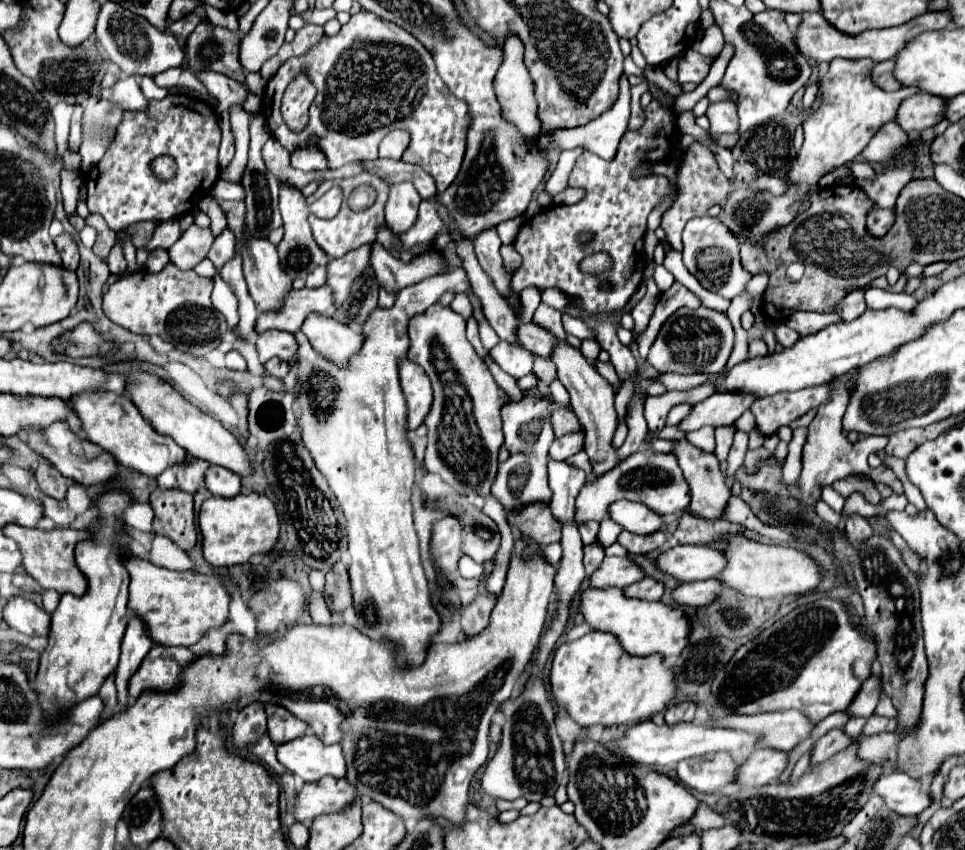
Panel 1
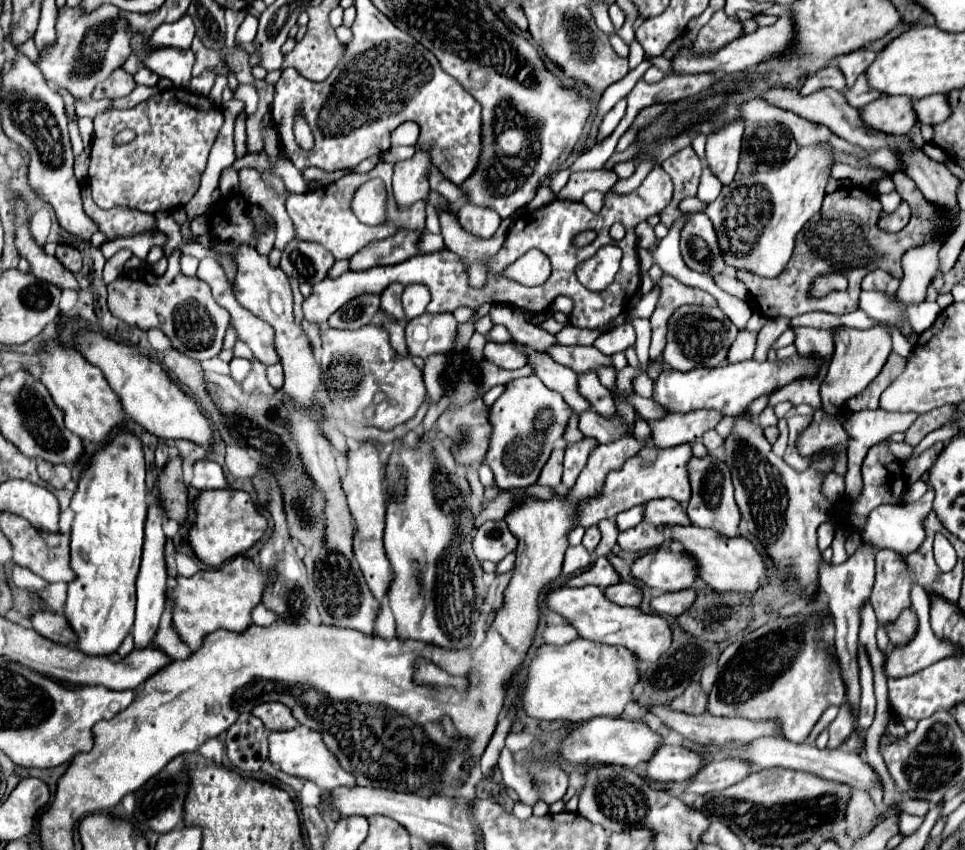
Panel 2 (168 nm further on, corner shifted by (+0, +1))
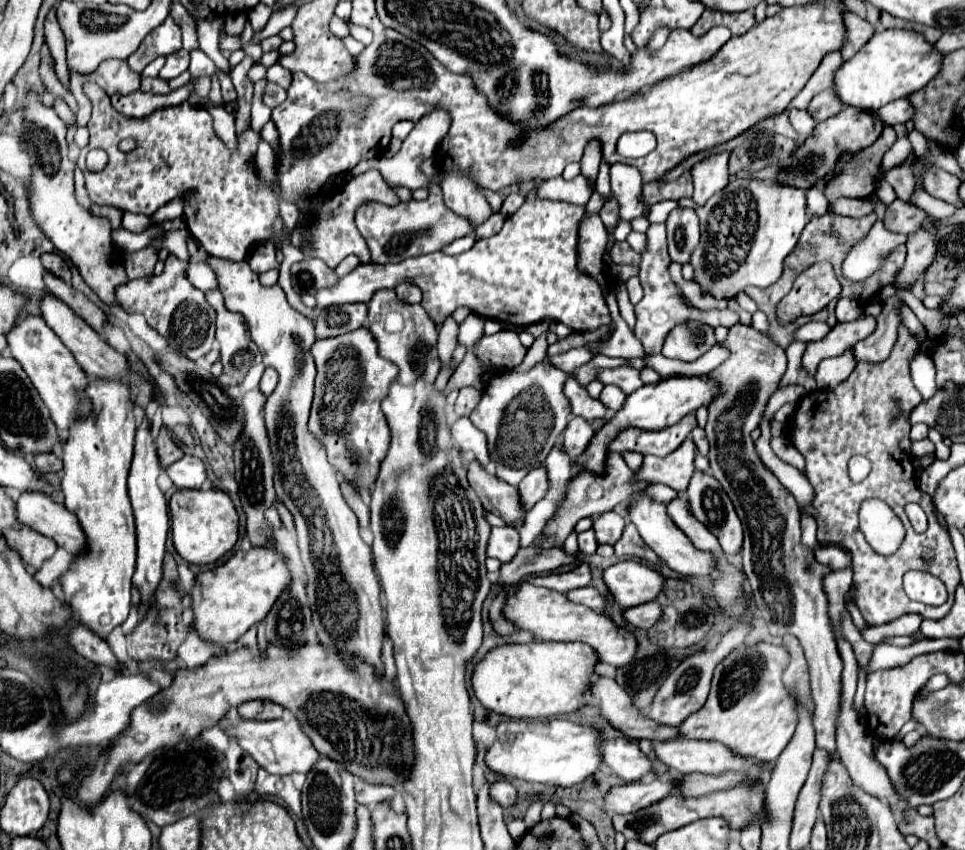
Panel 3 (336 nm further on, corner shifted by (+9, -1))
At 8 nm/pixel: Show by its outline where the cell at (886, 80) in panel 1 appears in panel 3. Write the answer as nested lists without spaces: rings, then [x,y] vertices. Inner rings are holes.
[[[826,89],[822,93],[818,93],[812,101],[810,101],[810,115],[816,119],[816,121],[824,121],[824,119],[830,119],[834,115],[838,115],[846,105],[838,99],[838,95],[834,95],[834,89]]]

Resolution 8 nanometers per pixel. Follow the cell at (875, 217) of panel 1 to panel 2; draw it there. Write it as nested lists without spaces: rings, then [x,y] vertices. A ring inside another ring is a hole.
[[[901,201],[901,205],[897,207],[897,211],[893,215],[887,215],[887,217],[881,217],[879,221],[879,227],[889,231],[889,233],[897,233],[901,231],[907,223],[909,223],[909,217],[911,217],[911,211],[909,211],[909,205],[905,201]]]

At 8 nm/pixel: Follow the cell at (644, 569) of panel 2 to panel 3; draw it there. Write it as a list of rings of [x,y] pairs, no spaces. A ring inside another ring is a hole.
[[[620,561],[604,571],[604,581],[616,603],[624,609],[654,601],[666,577],[638,561]]]

